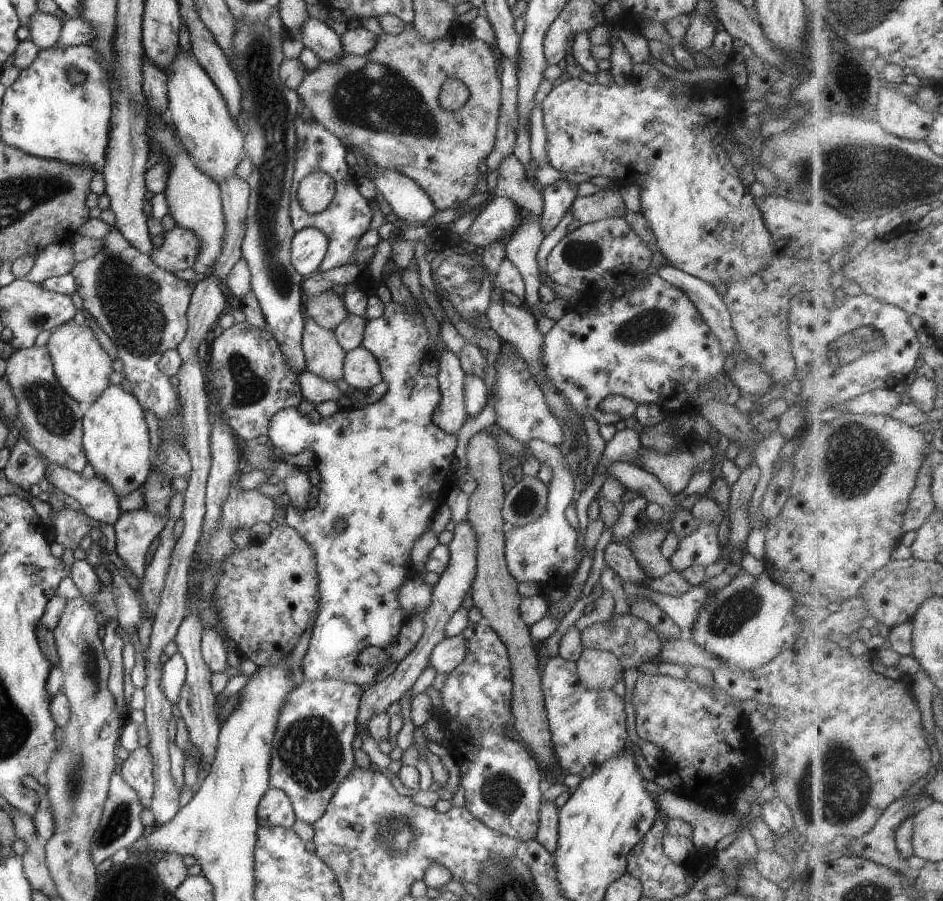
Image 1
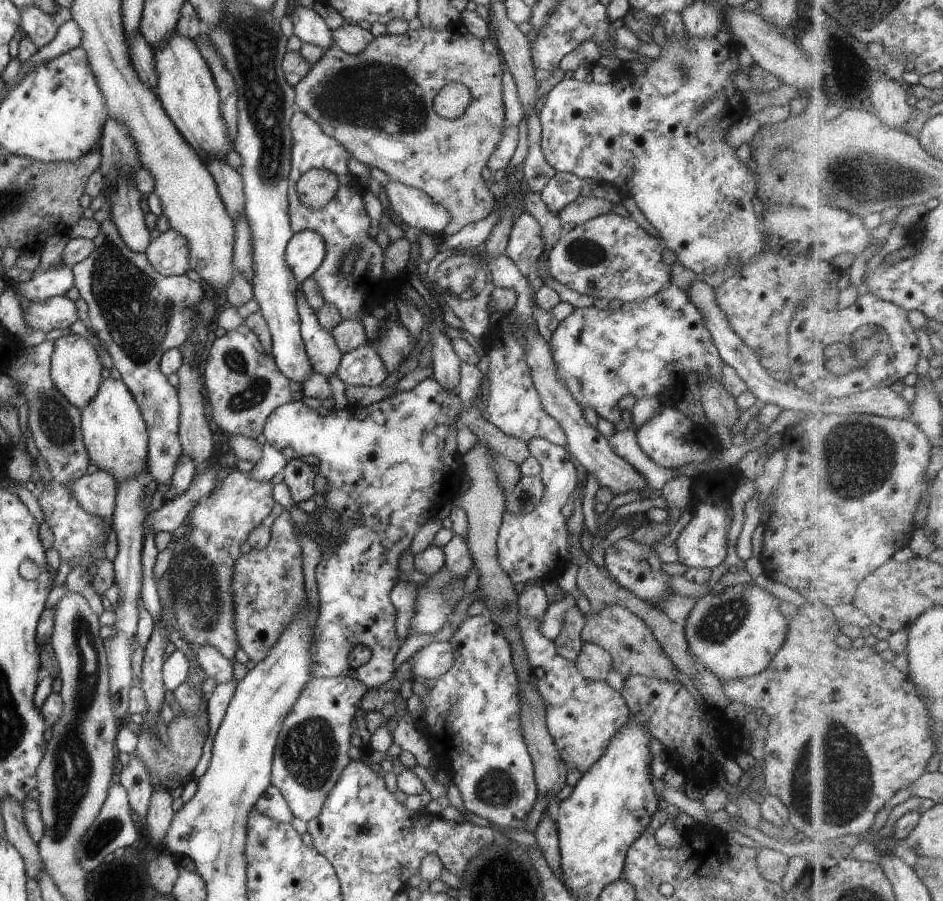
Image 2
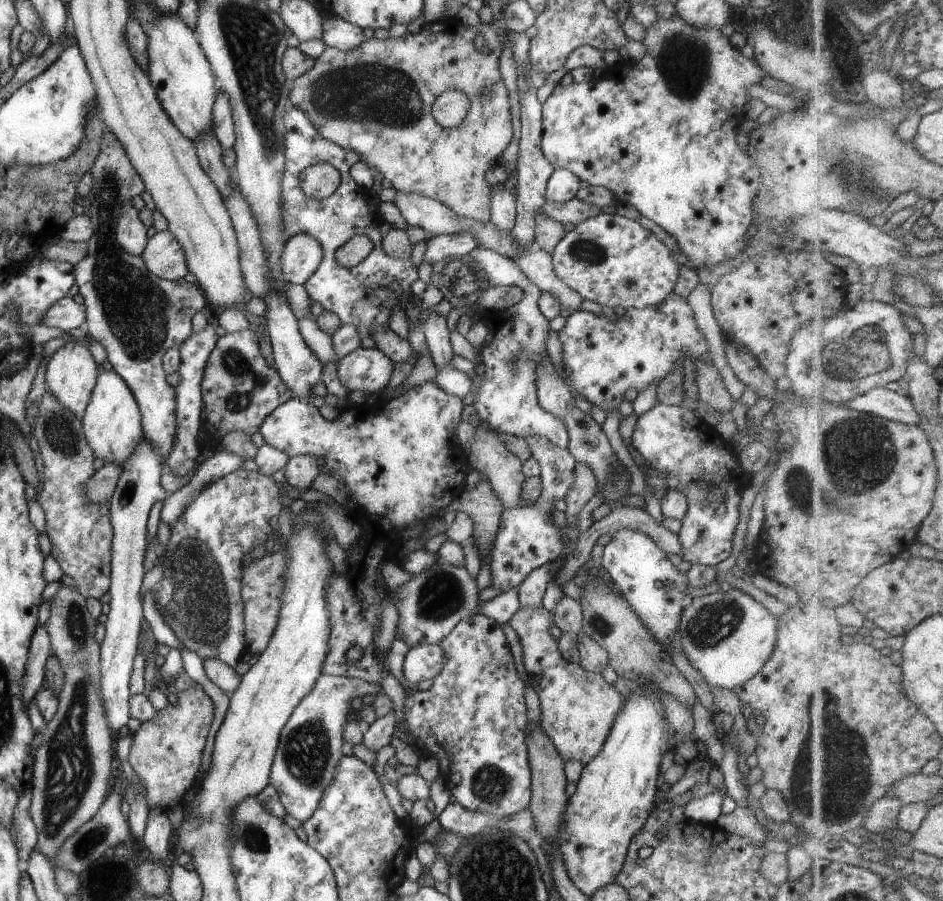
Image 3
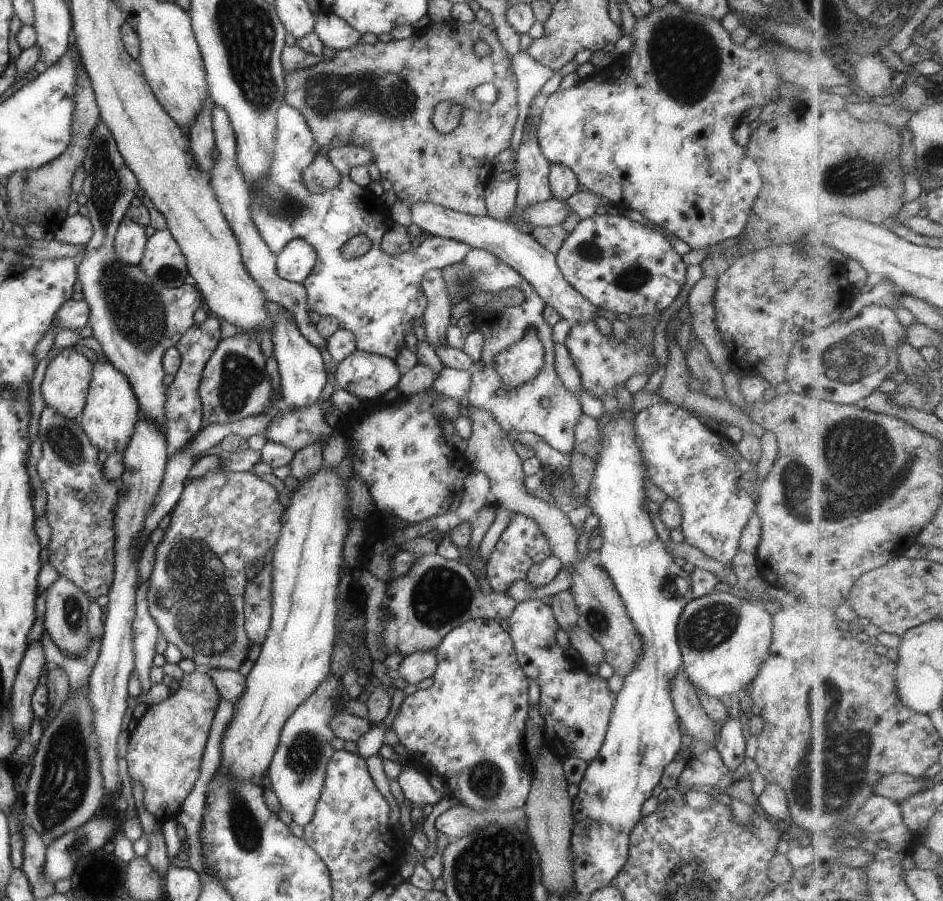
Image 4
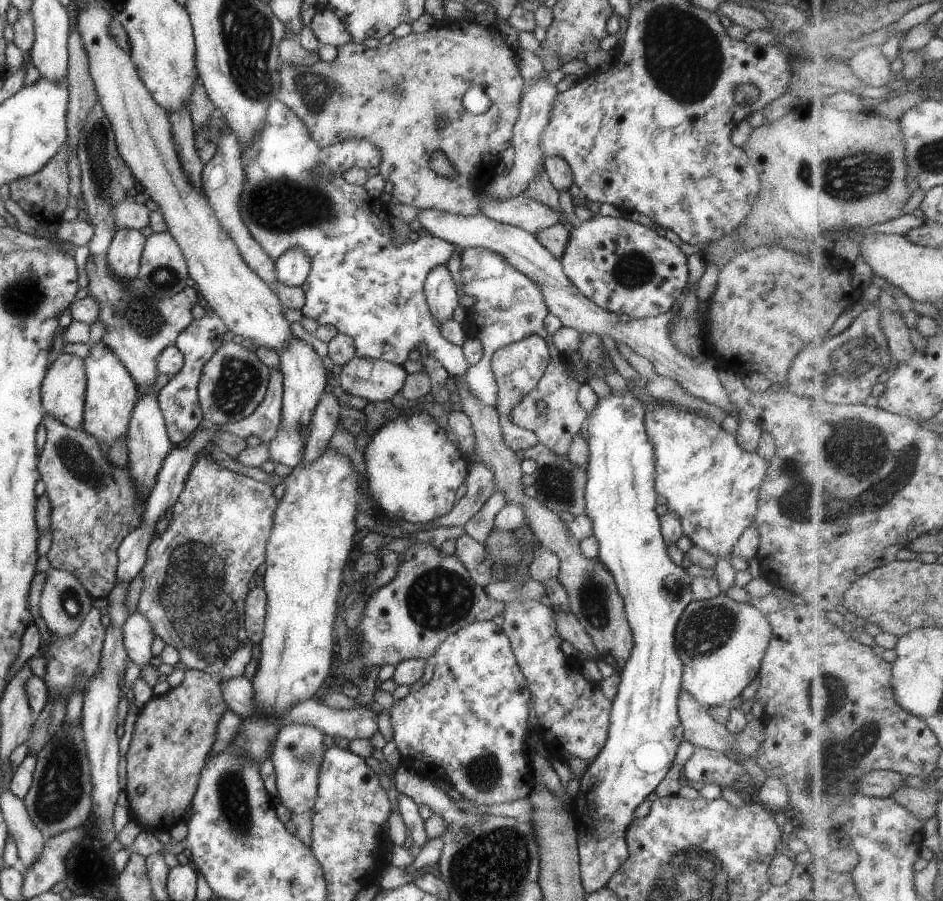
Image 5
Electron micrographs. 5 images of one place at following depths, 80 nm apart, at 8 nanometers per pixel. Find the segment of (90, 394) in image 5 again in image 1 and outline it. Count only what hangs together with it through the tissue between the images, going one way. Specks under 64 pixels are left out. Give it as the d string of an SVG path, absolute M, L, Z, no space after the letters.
M108 384L85 410L81 425L82 448L95 476L105 480L118 498L142 487L151 471L151 448L142 409L132 394L123 390L120 384Z

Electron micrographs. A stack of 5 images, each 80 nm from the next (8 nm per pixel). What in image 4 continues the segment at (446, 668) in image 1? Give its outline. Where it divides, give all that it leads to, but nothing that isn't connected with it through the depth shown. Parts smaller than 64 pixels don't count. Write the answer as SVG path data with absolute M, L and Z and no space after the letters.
M415 651L402 658L398 669L392 673L393 677L399 677L407 684L417 684L427 676L432 676L437 666L436 652Z

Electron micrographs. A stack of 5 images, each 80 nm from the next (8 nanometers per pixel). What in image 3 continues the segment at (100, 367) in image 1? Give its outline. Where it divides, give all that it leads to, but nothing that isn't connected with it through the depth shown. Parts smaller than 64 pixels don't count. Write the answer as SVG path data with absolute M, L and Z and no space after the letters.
M69 338L52 352L48 360L44 374L45 389L68 411L71 411L75 416L80 416L95 386L97 375L97 364L93 361L87 346L77 344Z

